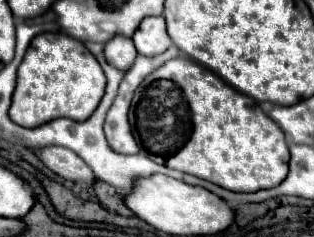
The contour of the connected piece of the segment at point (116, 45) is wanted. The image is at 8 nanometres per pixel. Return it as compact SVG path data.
M117 36L117 38L111 38L111 42L105 44L105 58L111 66L119 68L119 70L129 70L131 64L135 62L135 56L137 56L137 50L135 50L135 44L131 38L123 38L123 36Z

